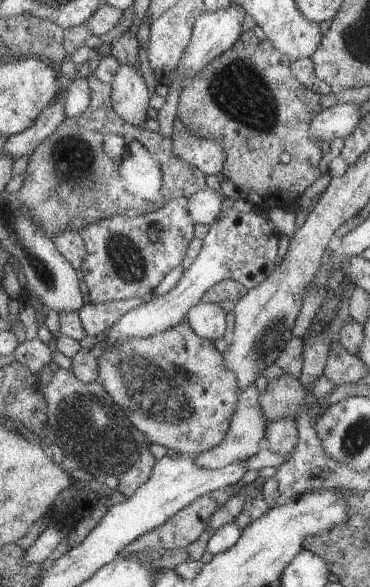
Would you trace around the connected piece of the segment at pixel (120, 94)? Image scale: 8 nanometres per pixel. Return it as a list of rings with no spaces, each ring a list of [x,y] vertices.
[[[120,64],[110,85],[113,87],[113,109],[123,120],[144,129],[149,110],[149,90],[139,68]]]

